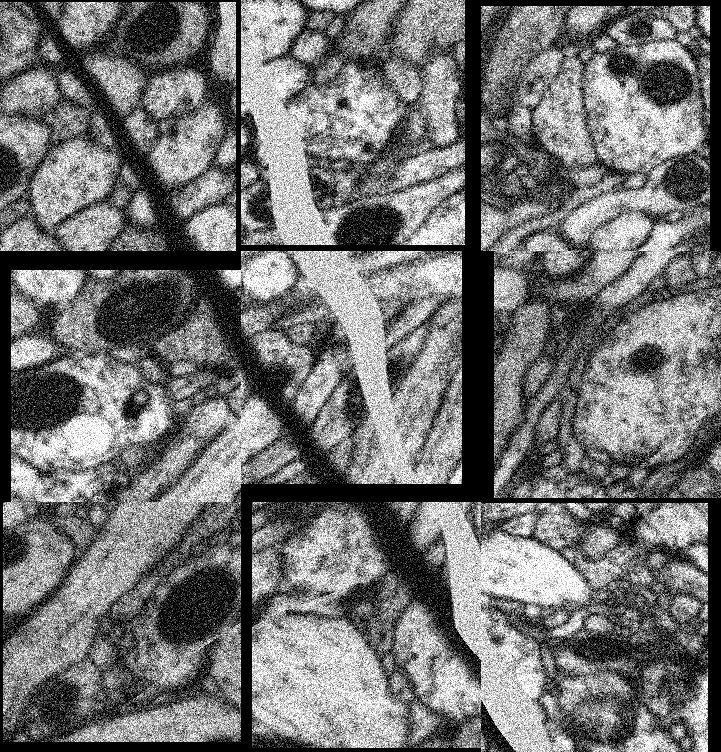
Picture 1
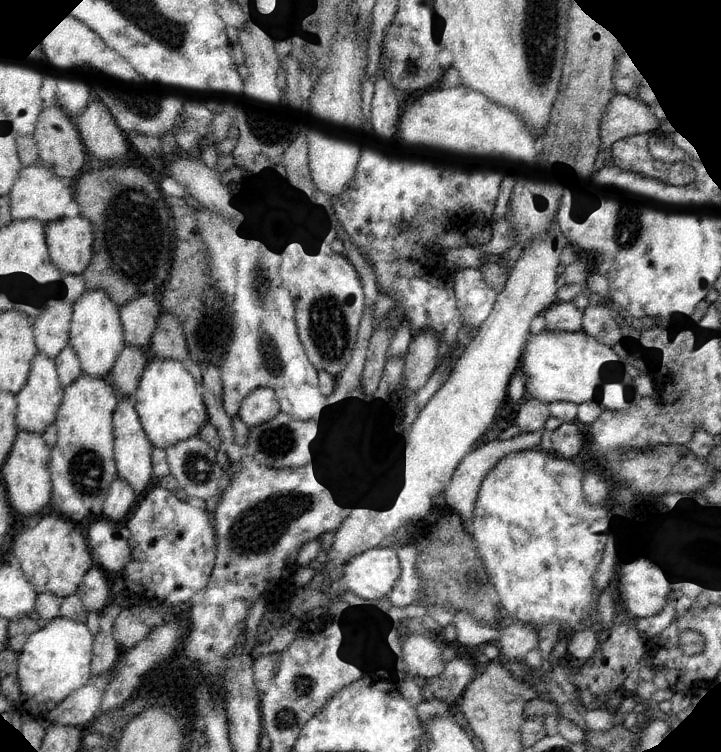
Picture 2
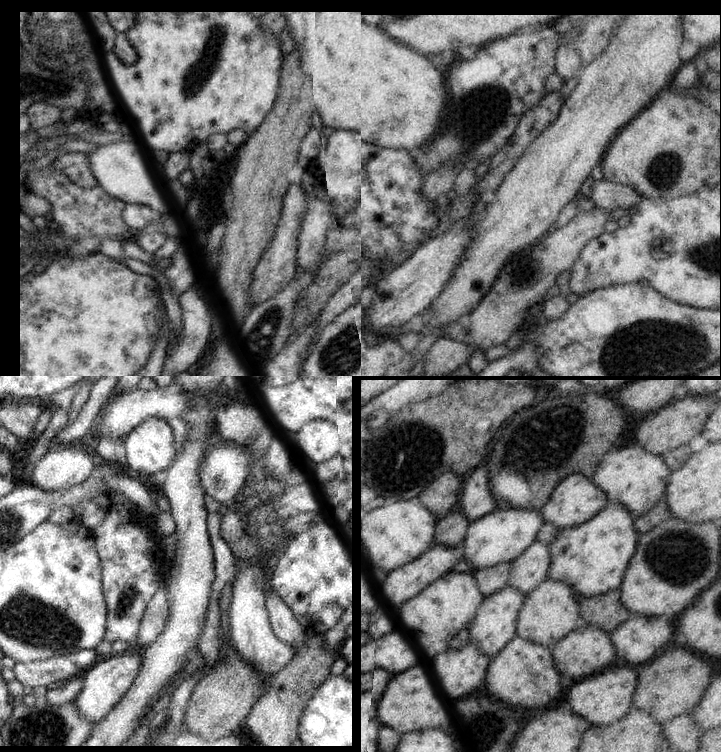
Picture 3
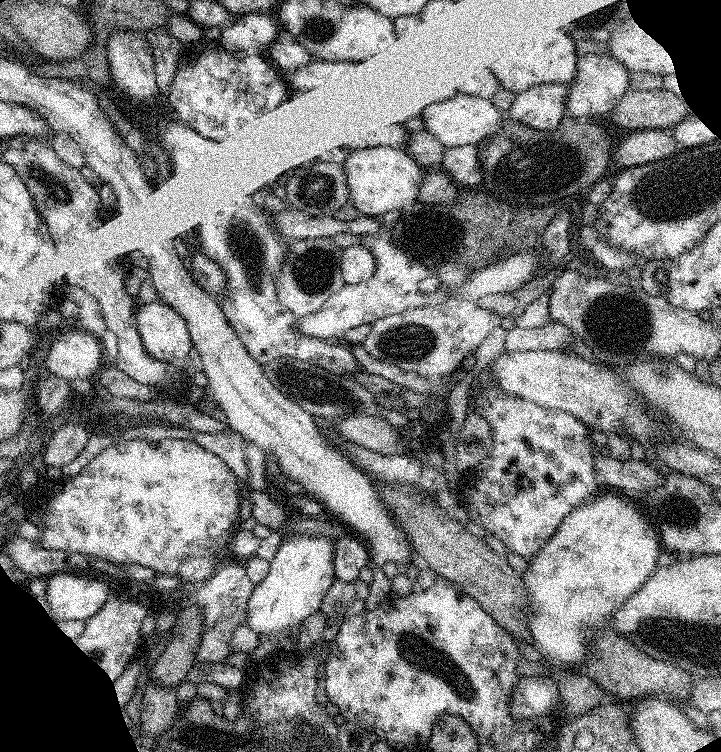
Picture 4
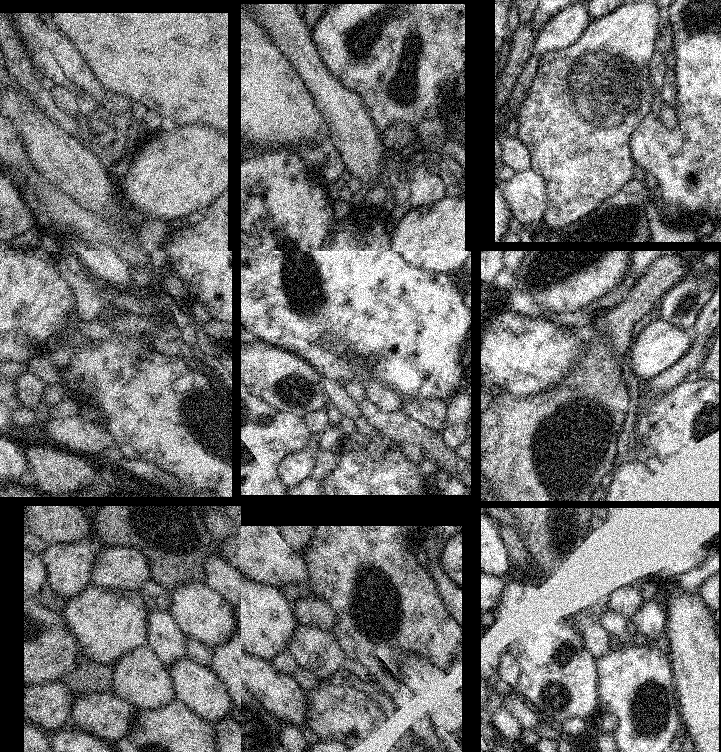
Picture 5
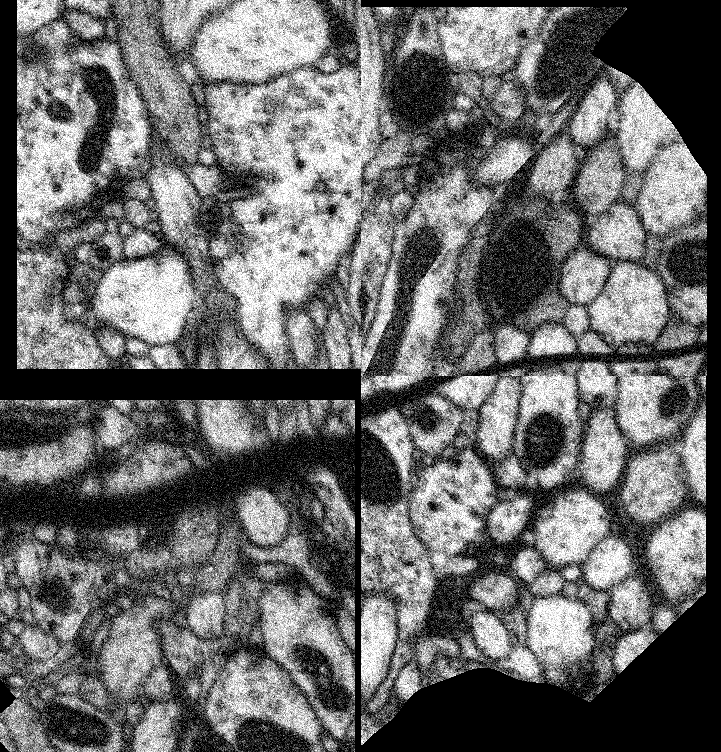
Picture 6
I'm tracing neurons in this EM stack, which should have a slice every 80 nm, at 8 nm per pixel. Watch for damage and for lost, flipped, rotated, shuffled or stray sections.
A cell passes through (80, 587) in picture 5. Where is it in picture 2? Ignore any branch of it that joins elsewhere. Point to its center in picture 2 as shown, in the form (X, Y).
(38, 193)

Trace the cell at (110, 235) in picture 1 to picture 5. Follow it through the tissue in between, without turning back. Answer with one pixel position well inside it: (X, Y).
(117, 567)

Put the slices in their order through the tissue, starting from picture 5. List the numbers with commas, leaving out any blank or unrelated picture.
5, 6, 2, 4, 3, 1

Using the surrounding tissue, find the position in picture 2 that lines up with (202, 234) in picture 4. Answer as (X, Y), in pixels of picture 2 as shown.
(274, 562)

